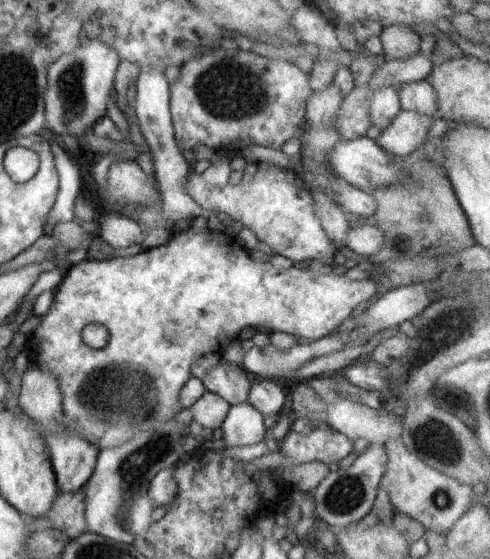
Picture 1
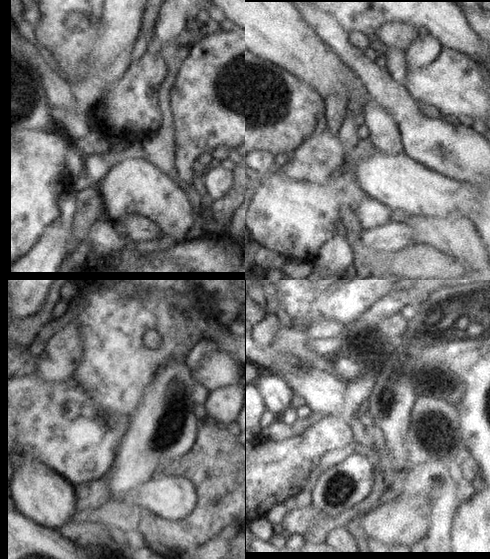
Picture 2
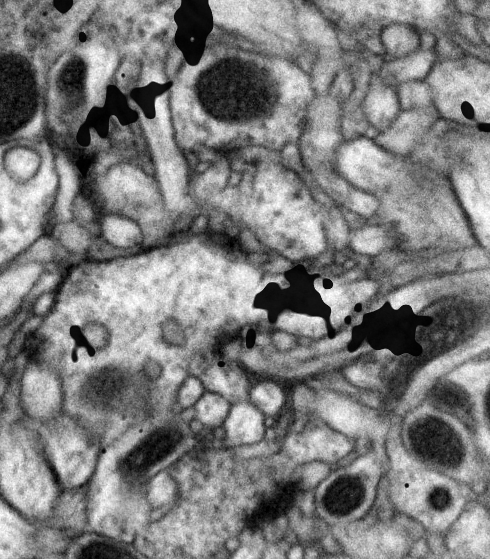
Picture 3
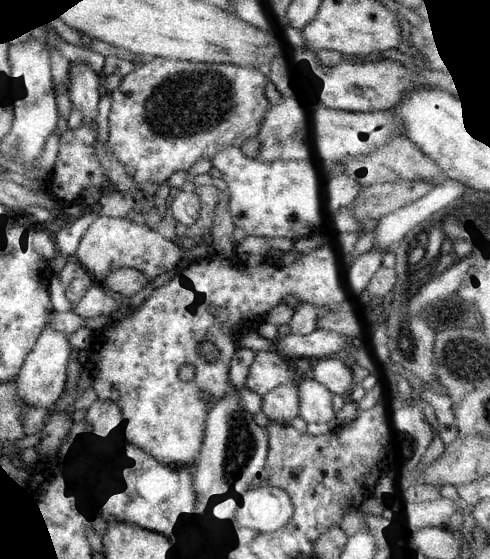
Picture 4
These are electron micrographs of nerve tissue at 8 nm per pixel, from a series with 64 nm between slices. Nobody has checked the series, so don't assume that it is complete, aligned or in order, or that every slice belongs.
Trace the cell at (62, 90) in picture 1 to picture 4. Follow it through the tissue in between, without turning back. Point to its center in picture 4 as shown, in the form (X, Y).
(37, 113)

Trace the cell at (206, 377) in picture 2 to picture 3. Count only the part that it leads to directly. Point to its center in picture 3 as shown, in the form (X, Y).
(227, 378)

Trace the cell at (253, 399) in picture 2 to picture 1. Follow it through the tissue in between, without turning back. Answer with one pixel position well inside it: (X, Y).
(243, 425)

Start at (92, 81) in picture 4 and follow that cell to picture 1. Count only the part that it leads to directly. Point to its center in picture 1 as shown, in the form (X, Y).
(152, 108)

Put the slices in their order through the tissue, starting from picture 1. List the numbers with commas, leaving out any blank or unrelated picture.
1, 3, 4, 2

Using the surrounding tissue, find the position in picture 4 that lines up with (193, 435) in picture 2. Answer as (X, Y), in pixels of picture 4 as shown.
(263, 444)

